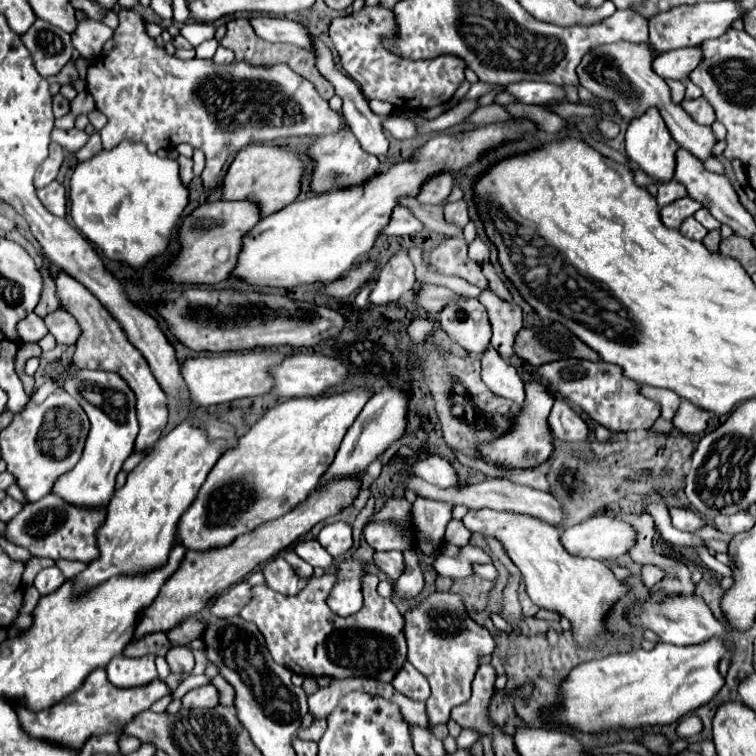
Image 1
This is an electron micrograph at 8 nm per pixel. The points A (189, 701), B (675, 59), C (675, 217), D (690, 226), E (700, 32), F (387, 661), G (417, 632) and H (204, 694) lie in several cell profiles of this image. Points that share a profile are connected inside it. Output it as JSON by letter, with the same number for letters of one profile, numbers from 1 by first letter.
{"A":1,"B":2,"C":3,"D":4,"E":5,"F":6,"G":7,"H":1}

